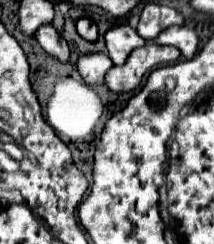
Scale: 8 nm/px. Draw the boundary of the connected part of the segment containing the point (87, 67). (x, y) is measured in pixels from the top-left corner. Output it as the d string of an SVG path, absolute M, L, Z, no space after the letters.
M103 52L99 54L89 54L89 56L81 56L77 60L77 70L83 76L83 80L87 84L101 84L105 82L105 74L107 70L113 66L111 58Z

